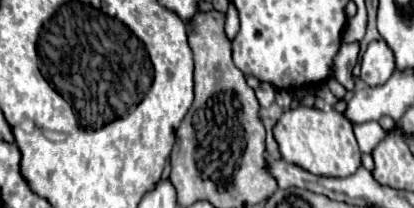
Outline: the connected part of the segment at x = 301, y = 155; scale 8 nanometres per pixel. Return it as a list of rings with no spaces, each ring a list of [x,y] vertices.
[[[293,108],[283,112],[281,120],[275,126],[275,140],[283,158],[289,164],[301,166],[303,170],[315,176],[333,176],[345,178],[351,176],[361,166],[361,152],[353,136],[353,124],[333,108]]]

